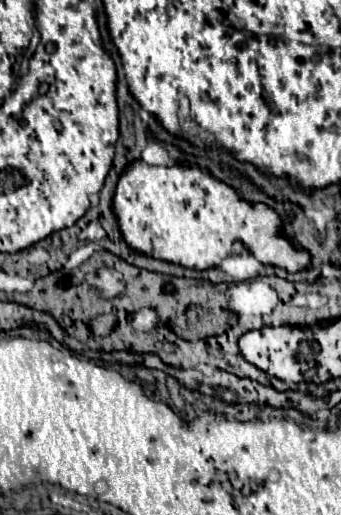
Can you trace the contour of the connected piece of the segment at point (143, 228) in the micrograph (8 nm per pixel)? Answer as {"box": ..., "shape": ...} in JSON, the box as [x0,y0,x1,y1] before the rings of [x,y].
{"box":[112,158,310,272],"shape":[[[142,158],[132,160],[124,166],[112,200],[112,210],[118,218],[118,228],[132,252],[140,252],[170,264],[178,264],[192,270],[208,270],[220,268],[220,260],[232,254],[236,244],[242,244],[254,254],[254,258],[266,266],[278,266],[288,272],[300,272],[310,268],[310,252],[304,248],[294,248],[292,240],[284,234],[284,220],[282,216],[268,208],[262,202],[248,202],[240,198],[238,190],[212,178],[210,172],[200,170],[188,162],[174,162],[172,166],[150,166]]]}

